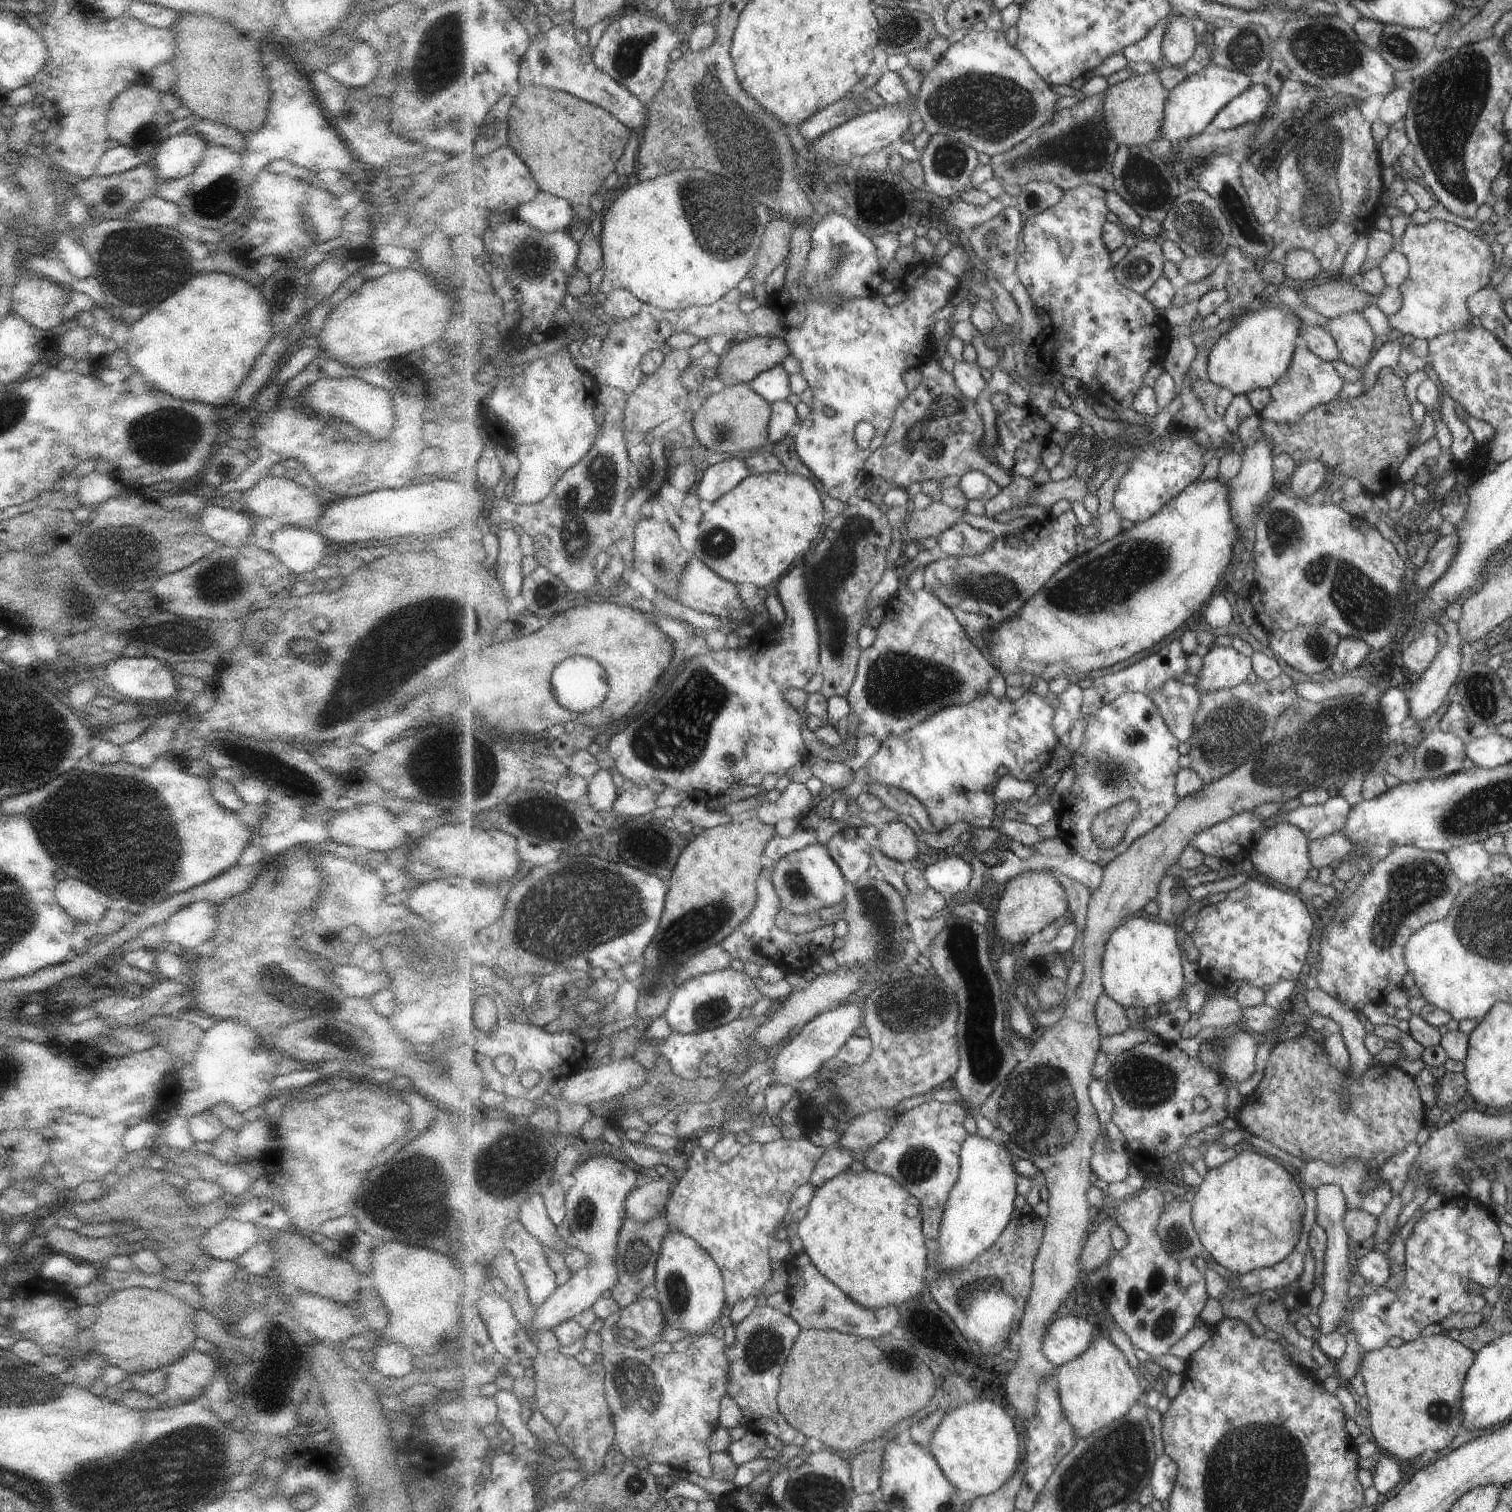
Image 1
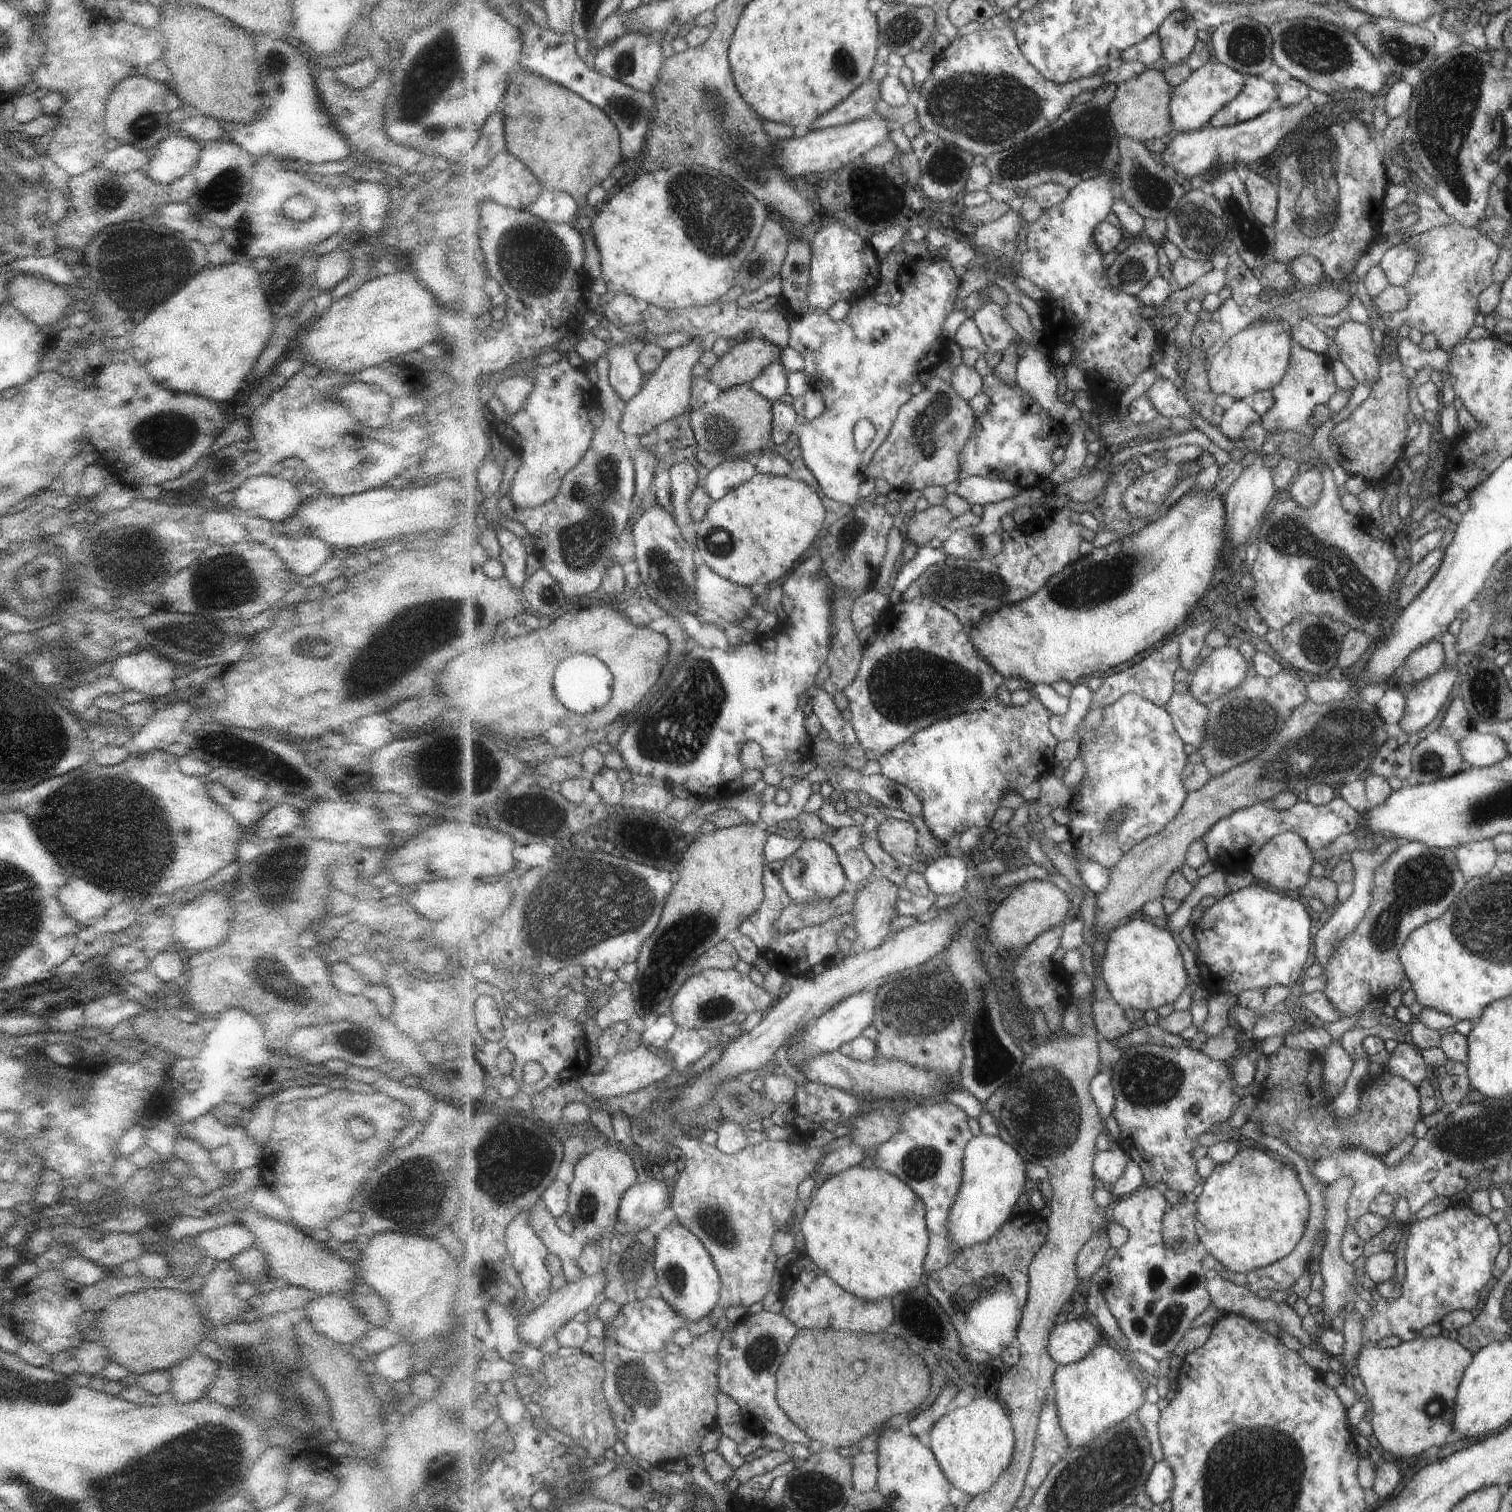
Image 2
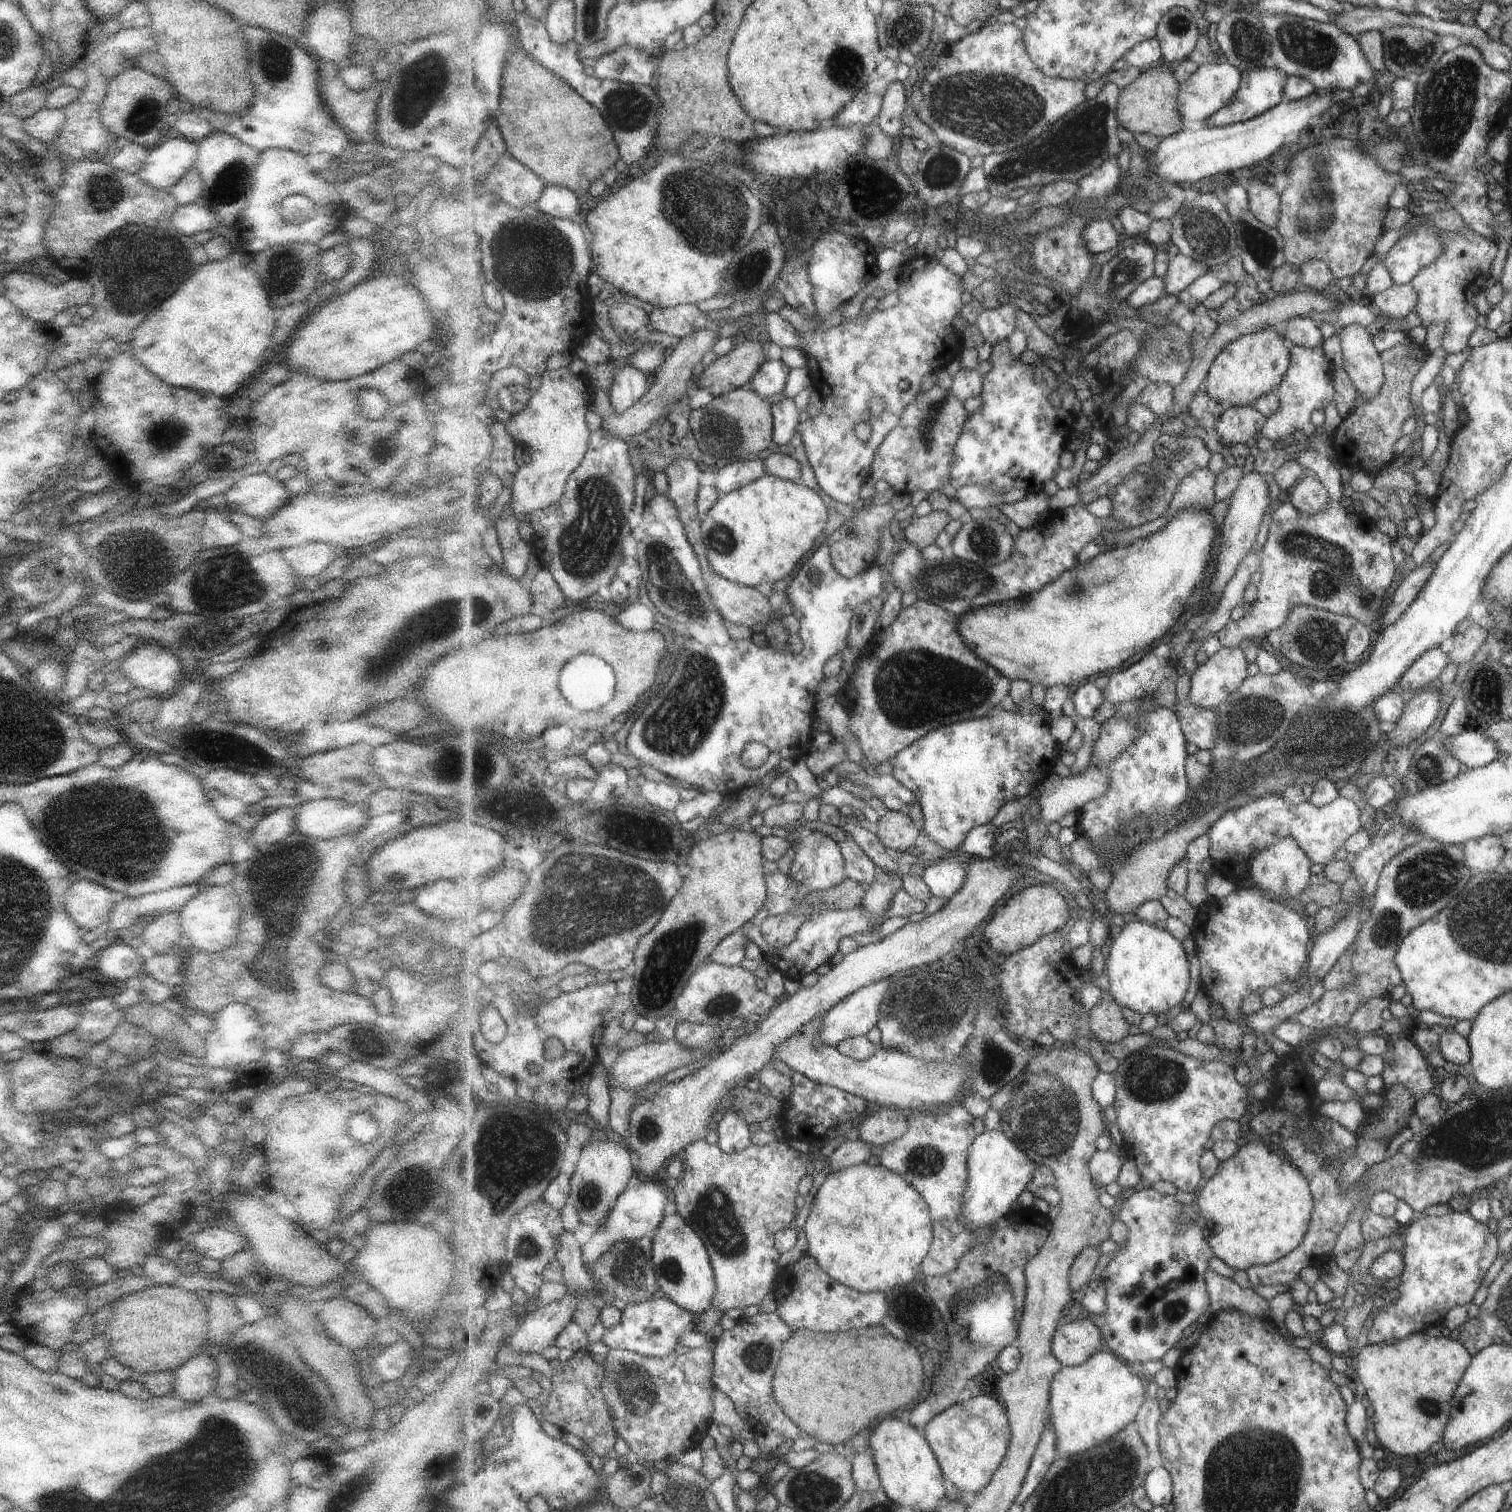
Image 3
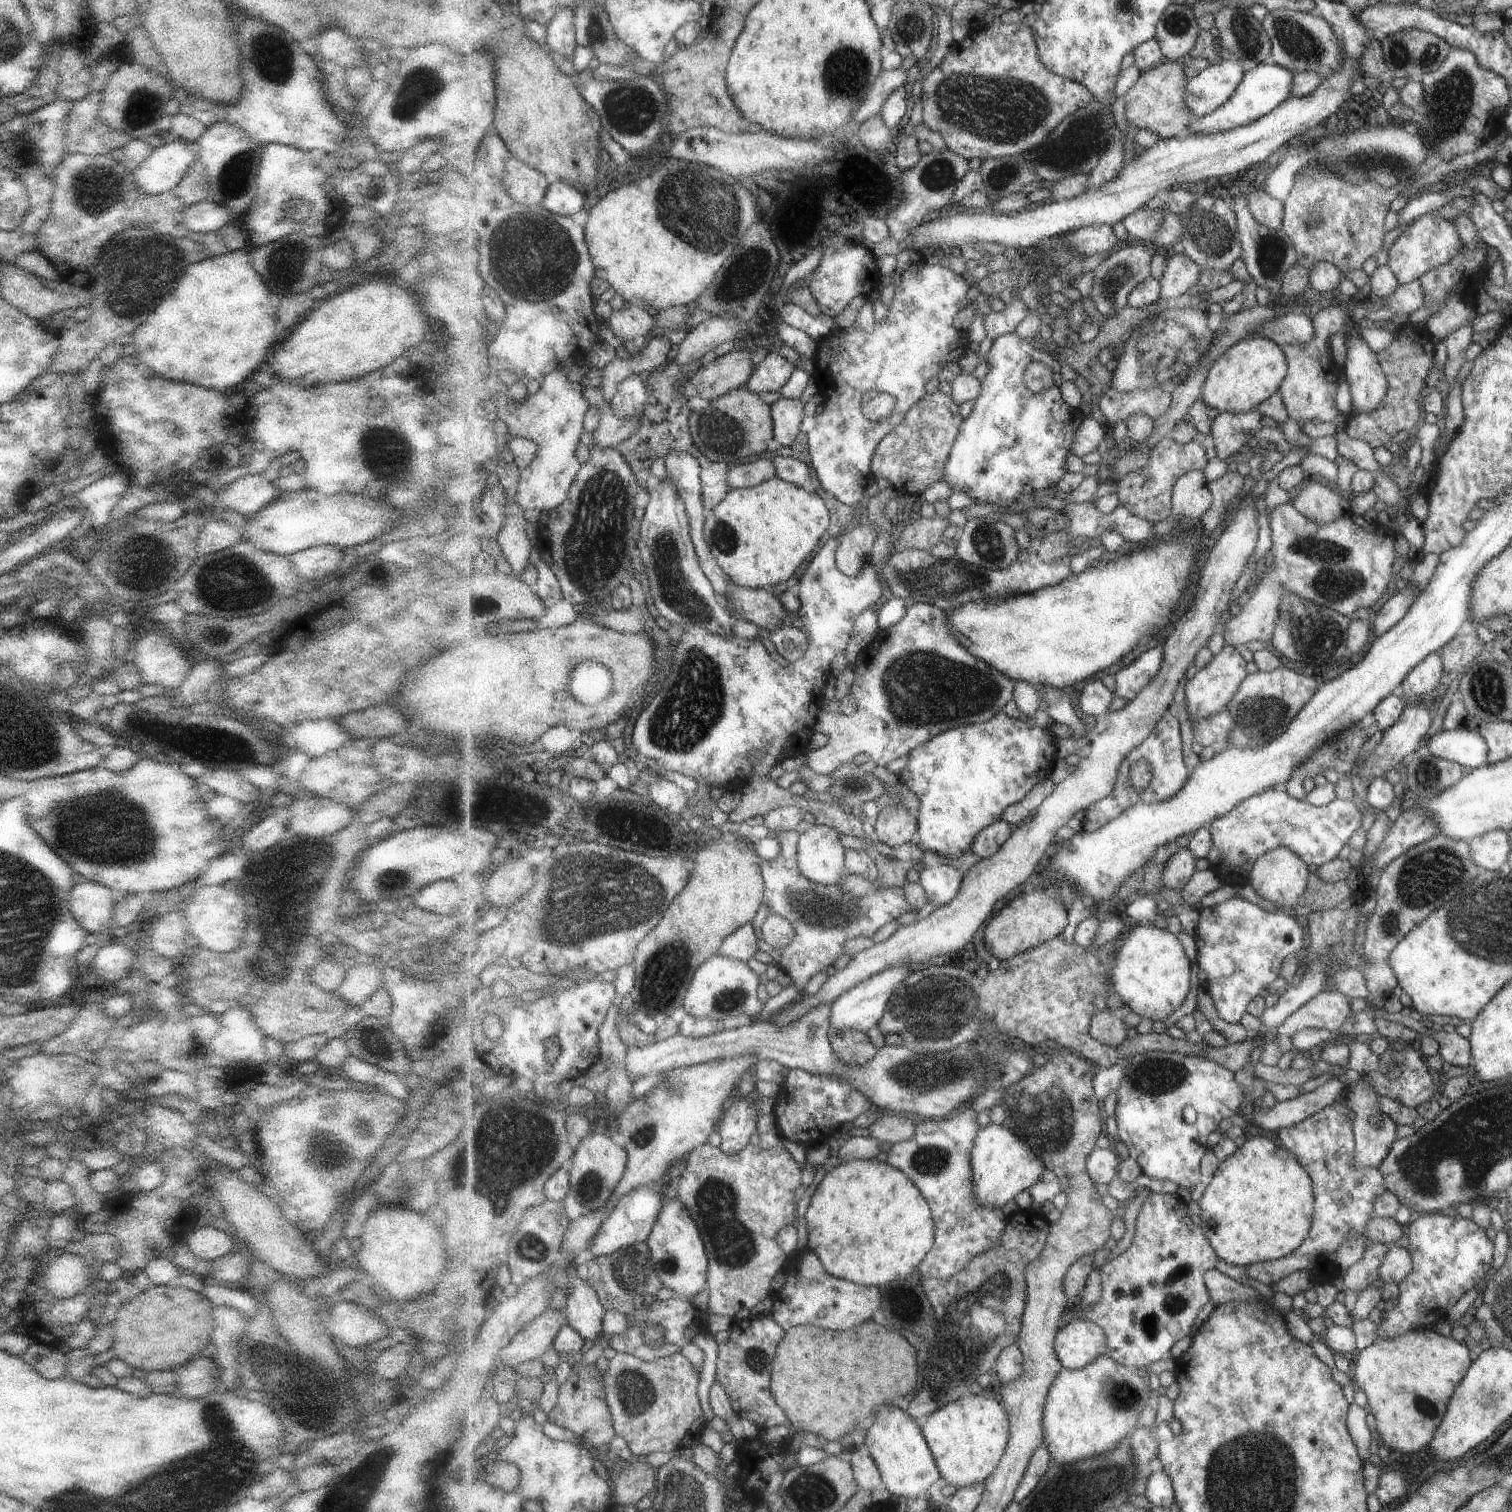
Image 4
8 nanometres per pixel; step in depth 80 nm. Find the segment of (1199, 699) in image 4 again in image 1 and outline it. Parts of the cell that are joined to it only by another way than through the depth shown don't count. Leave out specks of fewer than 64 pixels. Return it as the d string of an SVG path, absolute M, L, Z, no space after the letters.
M1213 646L1204 656L1204 665L1198 672L1197 690L1234 688L1247 681L1253 672L1252 655L1245 656L1235 648Z

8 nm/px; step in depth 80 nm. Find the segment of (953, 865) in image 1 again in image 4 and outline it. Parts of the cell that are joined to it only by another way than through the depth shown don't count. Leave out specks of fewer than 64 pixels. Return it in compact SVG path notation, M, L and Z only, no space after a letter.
M938 865L920 870L918 882L936 908L948 905L960 893L964 877L955 866Z

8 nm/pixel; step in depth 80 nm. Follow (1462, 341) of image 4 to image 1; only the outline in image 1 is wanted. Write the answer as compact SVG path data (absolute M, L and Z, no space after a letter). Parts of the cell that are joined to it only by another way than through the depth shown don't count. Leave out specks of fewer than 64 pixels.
M1409 216L1405 229L1398 241L1397 249L1408 261L1408 274L1405 281L1398 286L1401 294L1399 310L1387 317L1389 326L1401 335L1409 334L1414 339L1431 339L1449 330L1459 330L1471 320L1469 310L1465 308L1465 298L1489 285L1493 270L1493 254L1489 243L1478 238L1478 233L1467 232L1449 221L1434 219L1423 224L1411 224Z

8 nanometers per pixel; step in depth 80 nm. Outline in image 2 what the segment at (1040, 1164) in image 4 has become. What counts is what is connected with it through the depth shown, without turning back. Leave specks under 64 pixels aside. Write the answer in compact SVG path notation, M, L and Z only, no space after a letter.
M981 1132L969 1141L964 1150L964 1181L948 1222L950 1239L959 1252L995 1237L1017 1211L1015 1204L1019 1202L1025 1185L1029 1185L1027 1167L1026 1160L1005 1139L1004 1133L986 1135Z

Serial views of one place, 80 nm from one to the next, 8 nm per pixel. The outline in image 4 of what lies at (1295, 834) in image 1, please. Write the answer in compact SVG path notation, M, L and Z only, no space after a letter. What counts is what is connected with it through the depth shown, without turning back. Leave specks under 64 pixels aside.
M1277 847L1266 852L1256 860L1249 876L1249 884L1263 897L1269 900L1273 905L1288 907L1298 904L1299 899L1308 887L1309 865L1289 847Z

